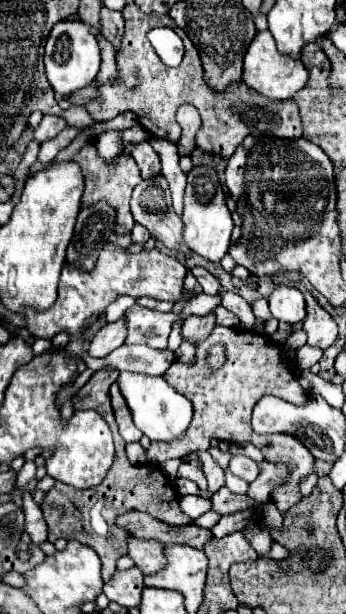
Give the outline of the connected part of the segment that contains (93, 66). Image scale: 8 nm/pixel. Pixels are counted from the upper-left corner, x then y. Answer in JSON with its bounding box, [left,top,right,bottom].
[45,21,101,95]

